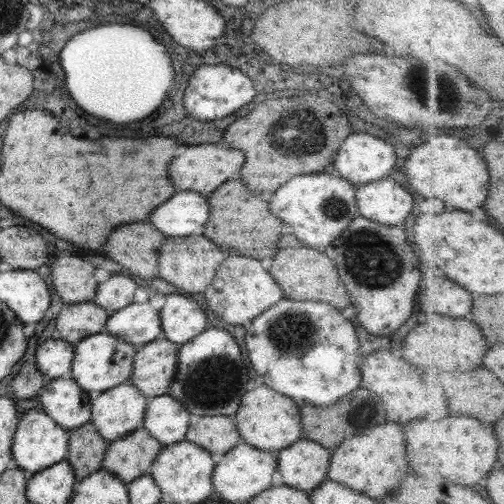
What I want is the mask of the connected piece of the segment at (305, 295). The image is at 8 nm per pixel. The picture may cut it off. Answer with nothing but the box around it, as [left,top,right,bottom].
[269,247,350,309]

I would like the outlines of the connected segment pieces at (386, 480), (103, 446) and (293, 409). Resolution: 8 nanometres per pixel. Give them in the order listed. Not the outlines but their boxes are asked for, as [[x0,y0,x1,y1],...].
[[326,422,407,498],[65,422,108,482],[232,384,302,451]]

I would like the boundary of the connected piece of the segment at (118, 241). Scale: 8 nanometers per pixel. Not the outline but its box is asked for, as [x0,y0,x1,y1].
[105,222,165,282]

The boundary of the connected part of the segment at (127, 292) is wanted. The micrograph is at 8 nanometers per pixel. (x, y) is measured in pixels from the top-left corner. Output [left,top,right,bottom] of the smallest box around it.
[91,274,137,312]

